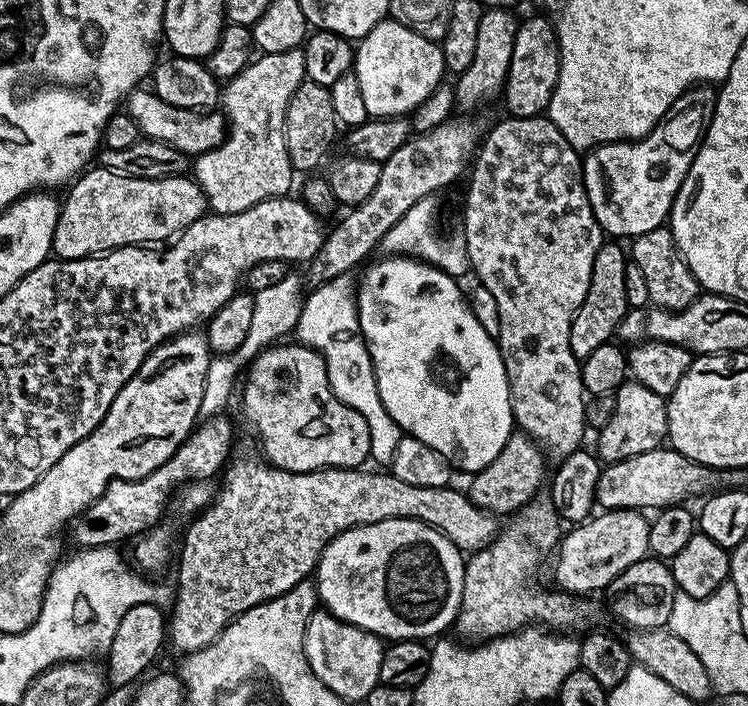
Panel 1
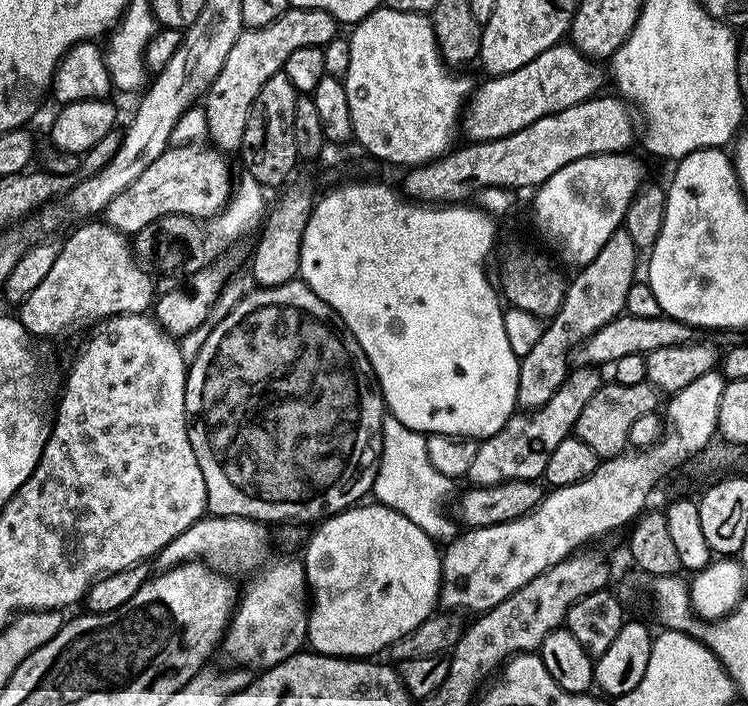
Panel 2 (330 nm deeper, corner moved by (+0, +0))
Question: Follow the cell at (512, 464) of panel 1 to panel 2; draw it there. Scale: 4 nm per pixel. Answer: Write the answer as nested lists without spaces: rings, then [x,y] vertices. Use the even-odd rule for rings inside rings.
[[[647,382],[634,386],[605,383],[578,414],[574,434],[602,458],[621,455],[629,447],[628,435],[631,434],[632,427],[643,416],[648,416],[655,410],[656,396],[658,397],[657,388]]]

